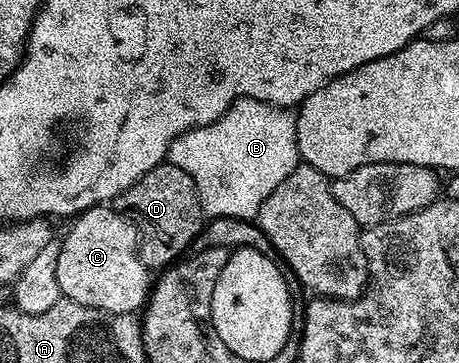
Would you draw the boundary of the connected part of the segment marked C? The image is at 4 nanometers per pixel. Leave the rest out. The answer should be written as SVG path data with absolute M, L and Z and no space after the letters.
M99 204L97 206L90 207L89 210L82 211L69 223L70 231L66 235L61 235L60 238L60 256L56 256L56 284L60 284L60 292L62 298L75 302L76 304L84 304L88 308L96 308L97 310L103 310L104 312L112 312L113 314L134 314L141 311L147 304L148 295L152 287L152 274L140 260L138 255L138 233L136 228L132 224L132 220L128 220L118 210L115 210L113 205Z

